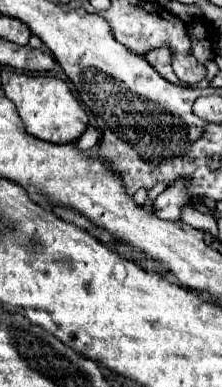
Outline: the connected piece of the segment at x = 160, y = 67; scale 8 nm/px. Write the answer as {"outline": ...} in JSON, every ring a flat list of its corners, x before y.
{"outline":[[167,47,149,51,149,53,145,55,145,59,147,59,149,65,151,65,159,75,163,75,167,81,171,81,171,83,175,83,175,85,181,85,179,77,175,75,175,71,173,71,173,67,171,67,171,53,169,53]]}

